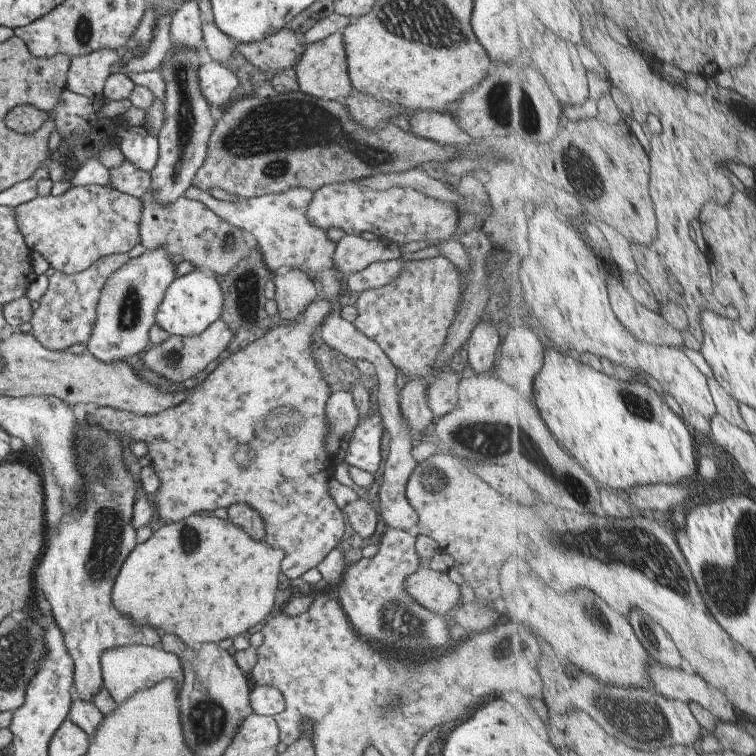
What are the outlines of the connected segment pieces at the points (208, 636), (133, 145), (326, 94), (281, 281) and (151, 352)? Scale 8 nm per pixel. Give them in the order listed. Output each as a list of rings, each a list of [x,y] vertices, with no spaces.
[[[192,514],[186,520],[163,525],[146,542],[134,547],[115,578],[112,604],[120,616],[132,618],[136,626],[150,626],[161,637],[172,633],[190,648],[228,638],[233,640],[236,636],[247,635],[247,630],[260,624],[272,612],[284,556],[284,550],[250,538],[230,520],[220,520],[212,514]]]
[[[120,121],[117,124],[118,147],[125,160],[130,160],[136,168],[151,172],[158,160],[158,139],[148,134],[142,126],[131,126]]]
[[[334,32],[334,34],[326,36],[324,40],[306,44],[304,54],[293,69],[296,71],[299,90],[314,98],[332,100],[343,104],[346,98],[354,92],[348,76],[343,34],[340,32]]]
[[[283,270],[273,275],[275,300],[280,317],[294,322],[312,302],[320,297],[318,285],[300,270]]]
[[[220,319],[210,324],[202,334],[196,336],[169,335],[168,340],[153,345],[147,351],[147,354],[144,354],[142,357],[143,366],[170,382],[182,384],[182,382],[192,377],[198,376],[208,367],[210,362],[216,360],[226,350],[226,346],[230,344],[232,335],[230,326]]]

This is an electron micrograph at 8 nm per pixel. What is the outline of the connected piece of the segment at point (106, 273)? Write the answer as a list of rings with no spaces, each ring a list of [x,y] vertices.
[[[128,253],[109,254],[100,257],[82,272],[66,274],[56,271],[49,277],[46,292],[38,298],[39,307],[32,313],[29,323],[31,334],[52,352],[66,351],[74,344],[86,345],[96,322],[96,306],[108,277],[130,260]]]

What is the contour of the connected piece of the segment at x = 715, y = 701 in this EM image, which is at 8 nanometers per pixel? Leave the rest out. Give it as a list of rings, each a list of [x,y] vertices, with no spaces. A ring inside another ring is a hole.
[[[656,661],[650,670],[650,678],[659,686],[658,692],[669,699],[680,699],[688,704],[698,702],[719,722],[738,722],[738,712],[728,695],[704,680],[701,674],[686,674],[681,668],[665,667]]]

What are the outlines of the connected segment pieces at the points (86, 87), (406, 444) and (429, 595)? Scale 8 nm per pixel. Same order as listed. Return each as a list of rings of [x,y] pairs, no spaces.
[[[110,48],[71,58],[66,74],[66,89],[88,98],[103,99],[104,82],[115,70],[120,58],[119,50]]]
[[[380,382],[378,389],[378,404],[381,413],[382,424],[385,425],[390,434],[390,450],[388,458],[384,464],[384,474],[382,475],[382,486],[380,489],[379,504],[380,516],[385,520],[386,526],[393,529],[405,531],[415,531],[419,521],[416,510],[406,498],[406,482],[410,474],[414,472],[417,461],[412,457],[412,438],[410,437],[410,426],[406,424],[402,412],[400,412],[399,389],[395,388],[394,382]]]
[[[420,566],[404,580],[404,592],[410,594],[414,602],[434,614],[450,614],[452,608],[461,601],[460,585],[452,582],[447,573]]]

